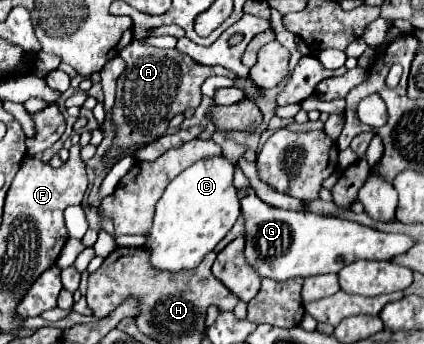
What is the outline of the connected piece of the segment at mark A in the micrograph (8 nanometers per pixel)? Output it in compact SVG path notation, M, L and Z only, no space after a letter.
M133 40L129 46L125 46L119 56L125 60L125 72L117 80L117 98L113 106L113 122L117 126L117 138L115 144L107 156L107 162L113 160L115 154L127 150L133 146L145 146L153 140L157 140L161 134L165 134L169 120L185 112L187 108L197 108L201 104L201 84L209 76L227 76L235 78L235 74L227 68L219 66L201 66L195 64L187 54L163 48L145 46L139 40Z

